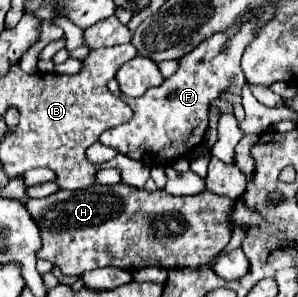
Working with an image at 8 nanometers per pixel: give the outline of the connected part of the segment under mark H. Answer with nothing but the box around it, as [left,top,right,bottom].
[25,183,233,275]

